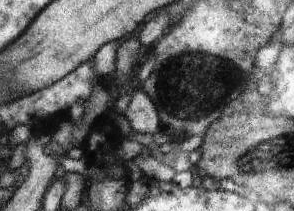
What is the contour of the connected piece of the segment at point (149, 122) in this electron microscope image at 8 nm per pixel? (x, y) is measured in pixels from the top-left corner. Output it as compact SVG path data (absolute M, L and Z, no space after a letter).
M144 90L130 92L130 102L123 116L127 118L133 131L153 135L160 129L159 118L151 98L147 96Z

